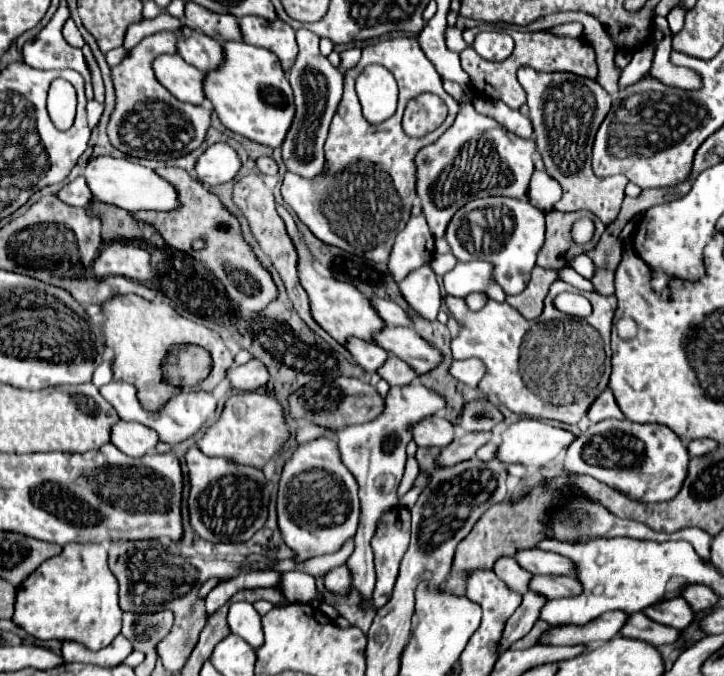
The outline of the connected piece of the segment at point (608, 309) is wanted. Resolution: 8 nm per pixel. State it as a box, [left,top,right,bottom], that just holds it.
[445,281,617,425]

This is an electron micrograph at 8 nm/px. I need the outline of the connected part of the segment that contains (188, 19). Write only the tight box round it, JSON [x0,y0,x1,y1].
[185,1,241,41]

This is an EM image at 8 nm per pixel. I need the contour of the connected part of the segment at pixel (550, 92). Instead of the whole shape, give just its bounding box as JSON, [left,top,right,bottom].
[517,67,629,225]

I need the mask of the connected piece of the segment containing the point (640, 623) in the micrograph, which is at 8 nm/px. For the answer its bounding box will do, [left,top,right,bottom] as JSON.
[621,613,679,645]

